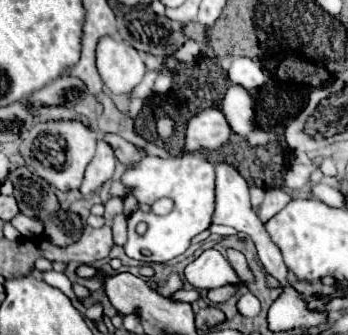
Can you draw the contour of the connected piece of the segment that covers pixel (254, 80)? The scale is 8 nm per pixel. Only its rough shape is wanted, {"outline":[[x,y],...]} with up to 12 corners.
{"outline":[[233,57],[229,81],[257,89],[267,81],[265,69],[249,57]]}

